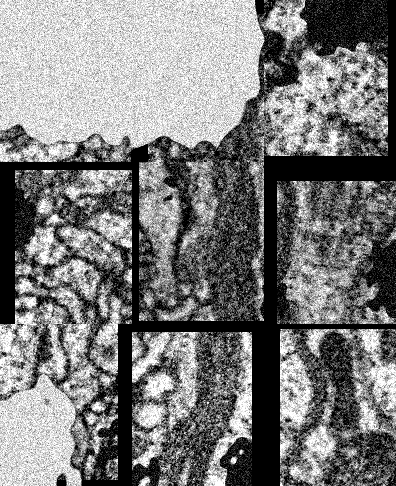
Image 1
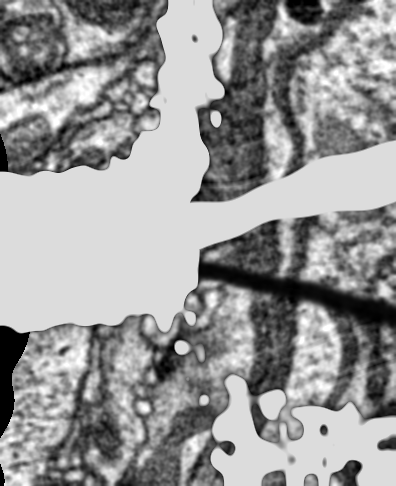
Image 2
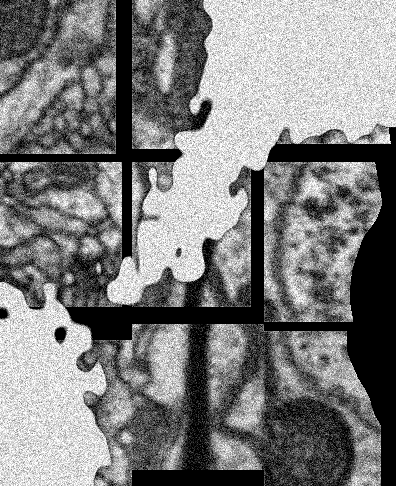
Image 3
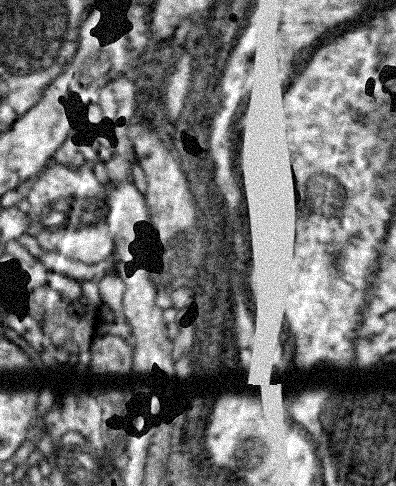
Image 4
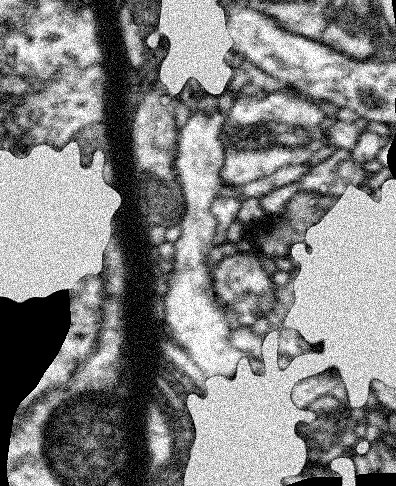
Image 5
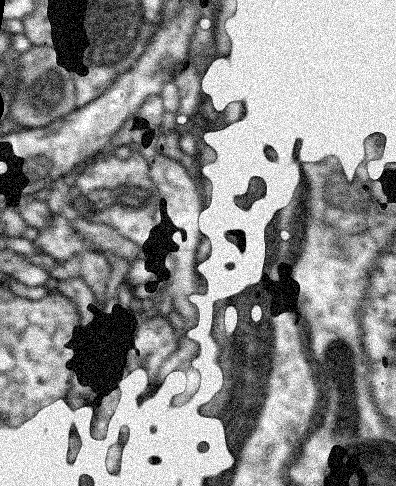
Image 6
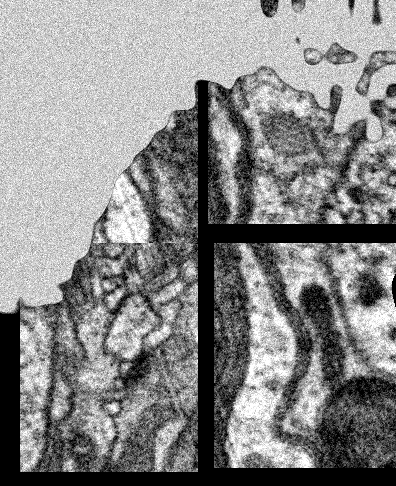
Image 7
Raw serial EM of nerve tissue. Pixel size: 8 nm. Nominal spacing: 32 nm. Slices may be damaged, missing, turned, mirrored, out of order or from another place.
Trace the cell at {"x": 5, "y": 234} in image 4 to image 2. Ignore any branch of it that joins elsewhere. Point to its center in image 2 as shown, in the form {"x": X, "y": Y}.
{"x": 51, "y": 161}

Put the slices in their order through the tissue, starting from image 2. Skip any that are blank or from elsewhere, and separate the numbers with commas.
2, 7, 1, 6, 3, 5, 4

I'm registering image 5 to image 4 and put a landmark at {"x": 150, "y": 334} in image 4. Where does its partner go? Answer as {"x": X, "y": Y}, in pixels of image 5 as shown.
{"x": 188, "y": 262}

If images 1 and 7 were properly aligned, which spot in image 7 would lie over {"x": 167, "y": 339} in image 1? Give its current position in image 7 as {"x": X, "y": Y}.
{"x": 179, "y": 306}

